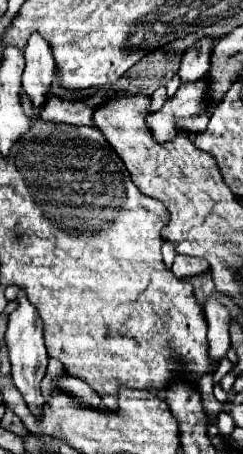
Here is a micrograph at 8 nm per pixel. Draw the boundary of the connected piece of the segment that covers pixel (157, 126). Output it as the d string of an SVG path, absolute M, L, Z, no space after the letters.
M207 75L203 79L183 83L179 91L147 119L155 141L171 141L175 137L175 129L189 133L205 131L211 109L207 109L207 103L201 103L203 95L207 95Z

